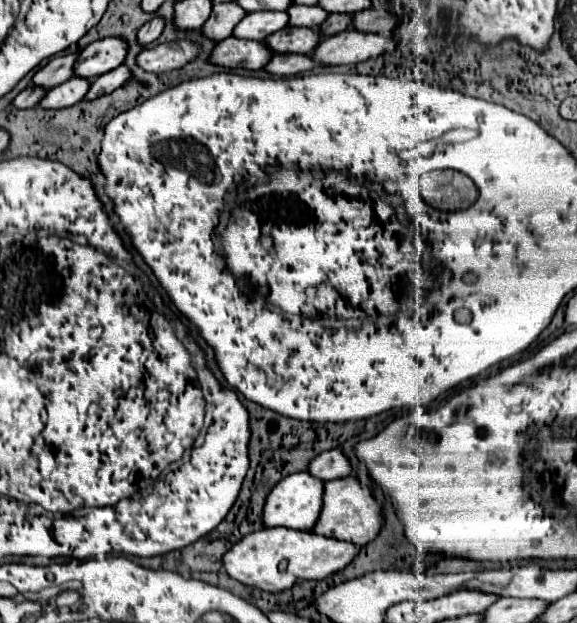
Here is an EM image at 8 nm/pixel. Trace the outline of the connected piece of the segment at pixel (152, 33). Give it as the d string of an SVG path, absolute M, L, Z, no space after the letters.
M154 17L152 21L148 21L146 25L142 25L142 29L138 31L138 43L142 45L142 47L146 47L148 43L152 43L152 41L156 41L158 37L160 37L160 33L162 33L162 29L164 29L164 21L160 19L160 17Z

